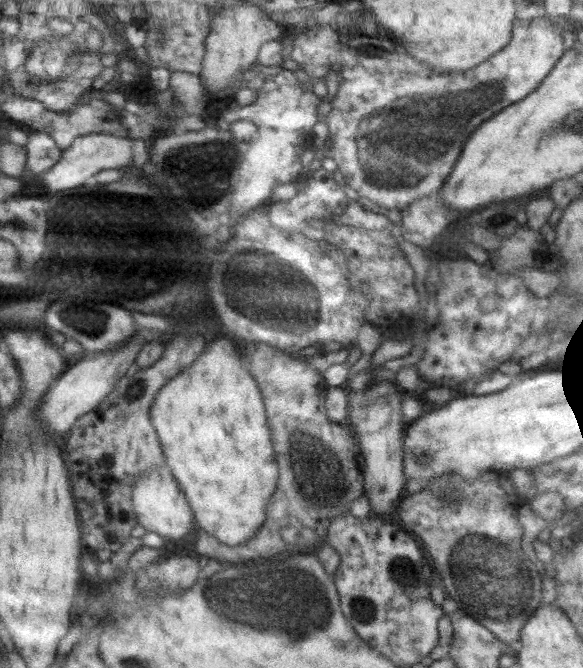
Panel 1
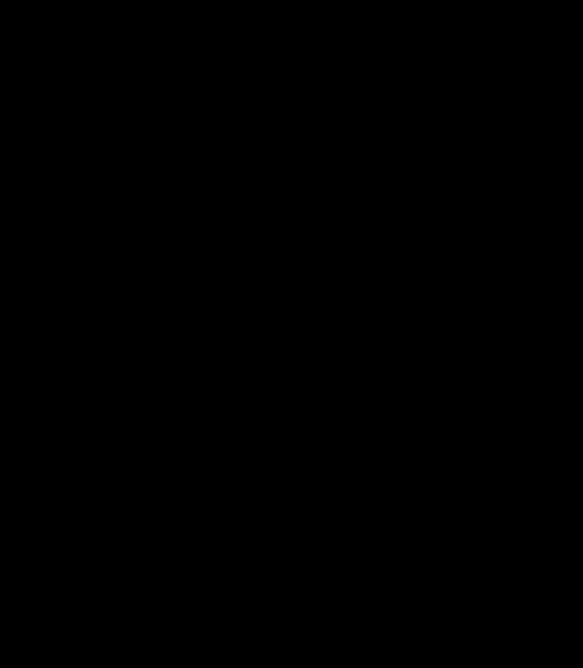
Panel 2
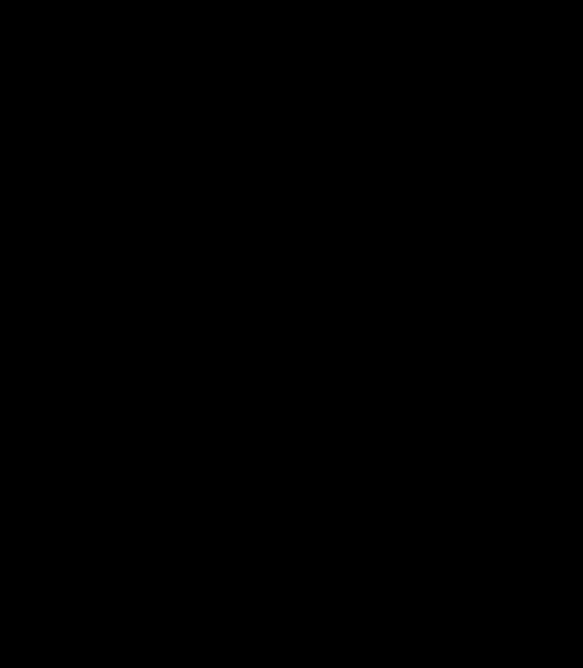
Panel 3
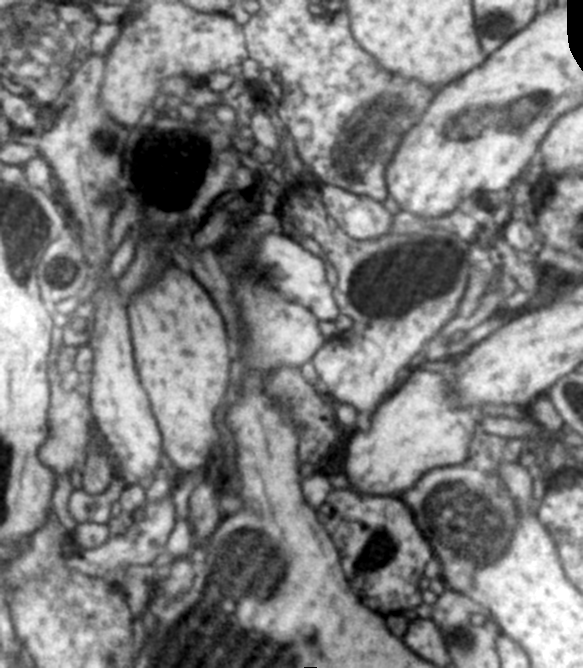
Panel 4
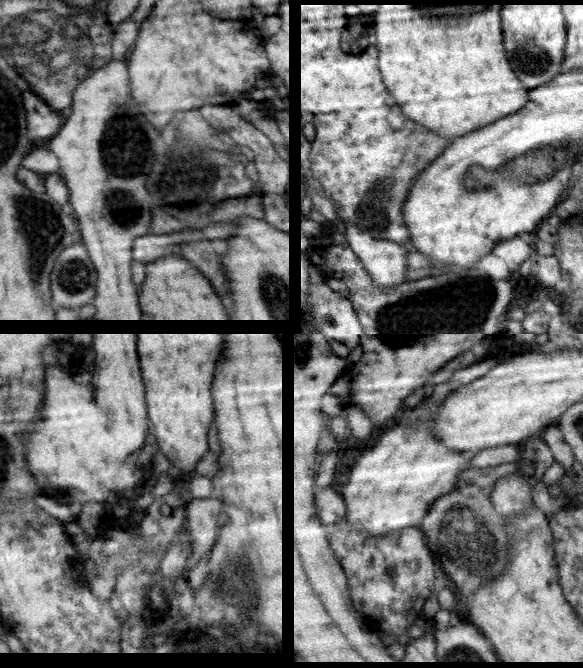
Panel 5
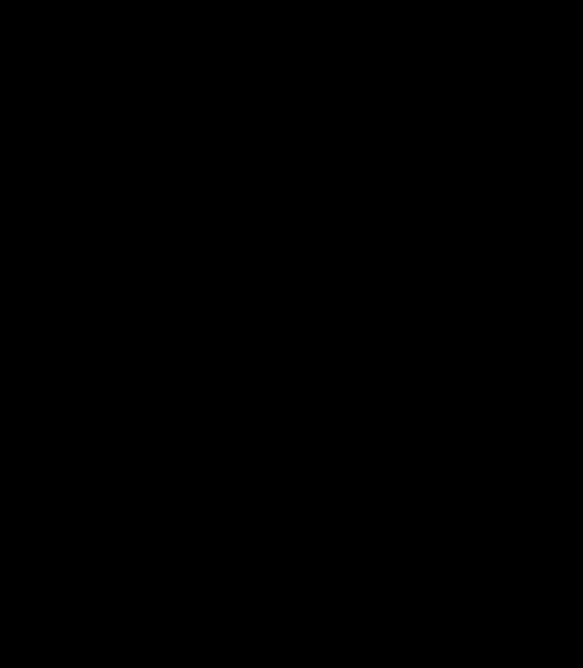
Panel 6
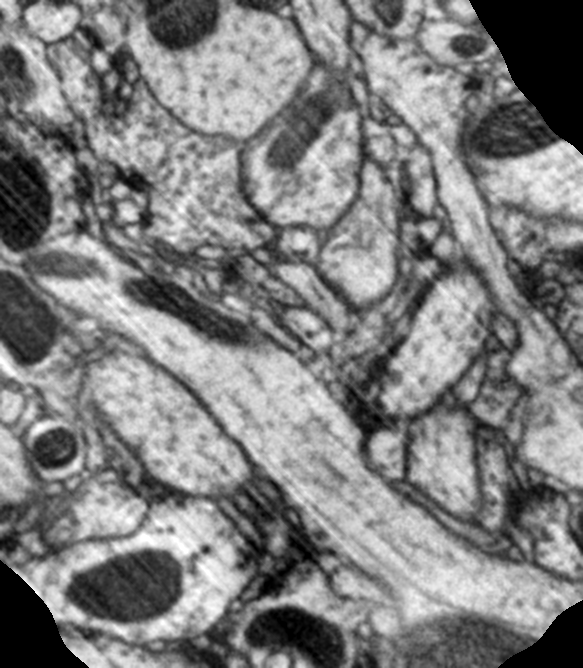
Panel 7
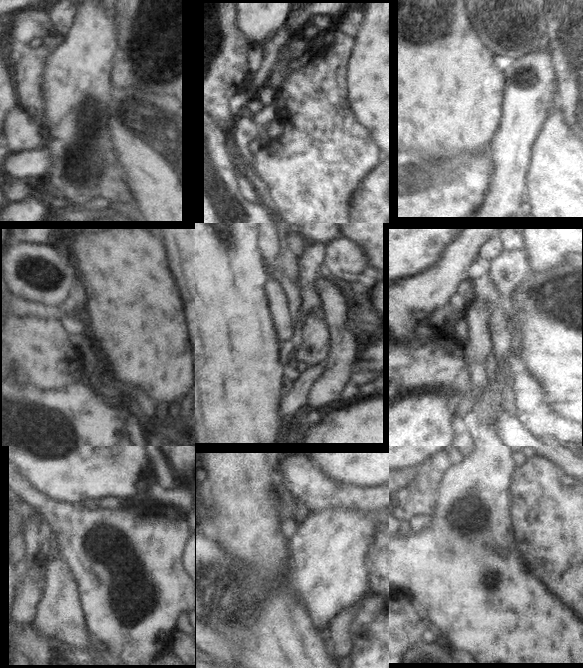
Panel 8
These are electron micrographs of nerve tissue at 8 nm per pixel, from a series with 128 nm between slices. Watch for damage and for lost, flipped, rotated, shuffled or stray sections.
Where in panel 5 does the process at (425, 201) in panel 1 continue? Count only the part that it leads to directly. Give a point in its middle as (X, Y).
(386, 261)

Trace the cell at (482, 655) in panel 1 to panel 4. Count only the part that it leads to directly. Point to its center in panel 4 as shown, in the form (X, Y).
(473, 649)

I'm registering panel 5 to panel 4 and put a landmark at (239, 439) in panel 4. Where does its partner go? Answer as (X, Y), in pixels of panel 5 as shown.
(241, 452)

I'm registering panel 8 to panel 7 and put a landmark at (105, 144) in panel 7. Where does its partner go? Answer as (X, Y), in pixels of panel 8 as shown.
(283, 66)

